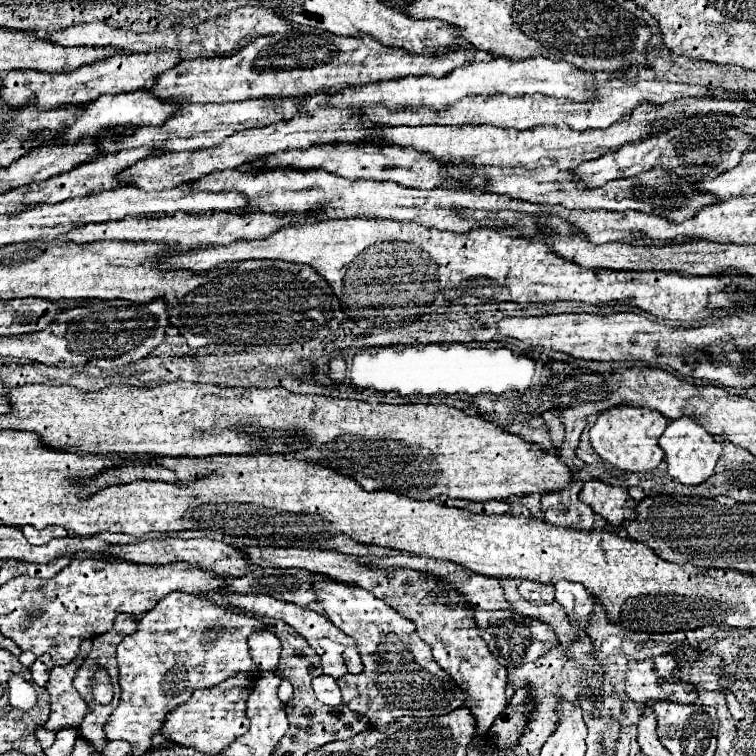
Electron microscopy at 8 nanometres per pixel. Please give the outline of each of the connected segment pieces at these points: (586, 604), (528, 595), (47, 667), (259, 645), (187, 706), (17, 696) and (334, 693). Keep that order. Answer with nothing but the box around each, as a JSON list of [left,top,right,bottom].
[[556,581,594,629],[518,581,554,605],[30,655,54,687],[248,631,280,671],[162,675,258,753],[8,675,36,709],[312,675,342,705]]

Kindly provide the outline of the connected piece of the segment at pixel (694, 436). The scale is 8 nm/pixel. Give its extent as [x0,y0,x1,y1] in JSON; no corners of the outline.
[660,417,722,485]

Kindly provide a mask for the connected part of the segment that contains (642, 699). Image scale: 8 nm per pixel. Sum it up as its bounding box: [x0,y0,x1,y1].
[626,655,698,705]

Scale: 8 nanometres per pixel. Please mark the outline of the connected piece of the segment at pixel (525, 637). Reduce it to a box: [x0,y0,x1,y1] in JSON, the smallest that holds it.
[476,611,556,669]

